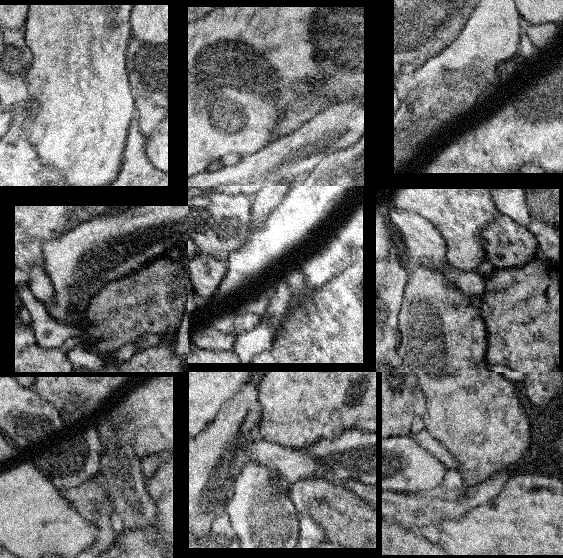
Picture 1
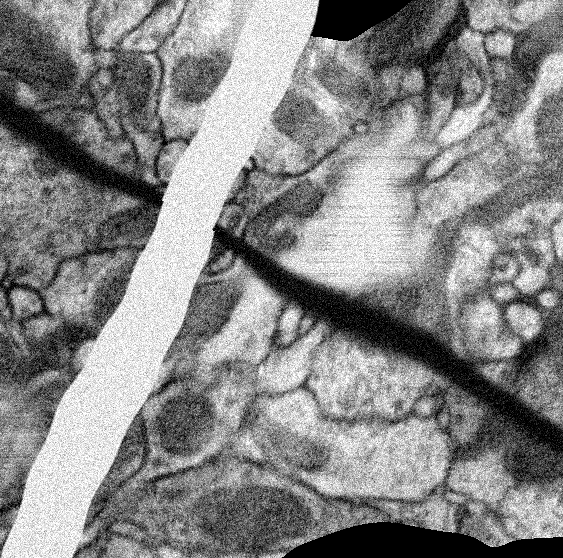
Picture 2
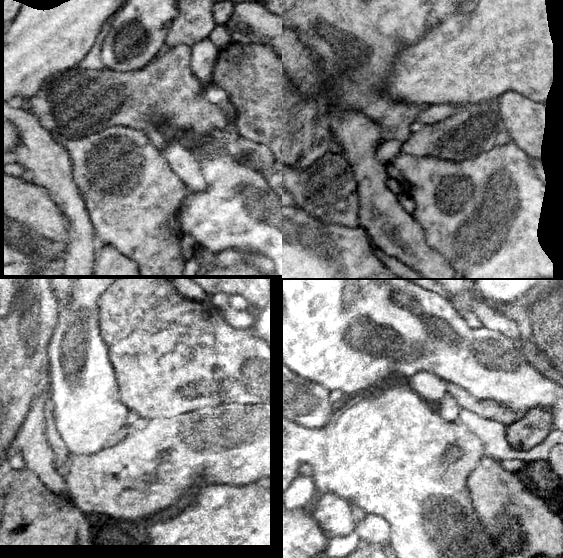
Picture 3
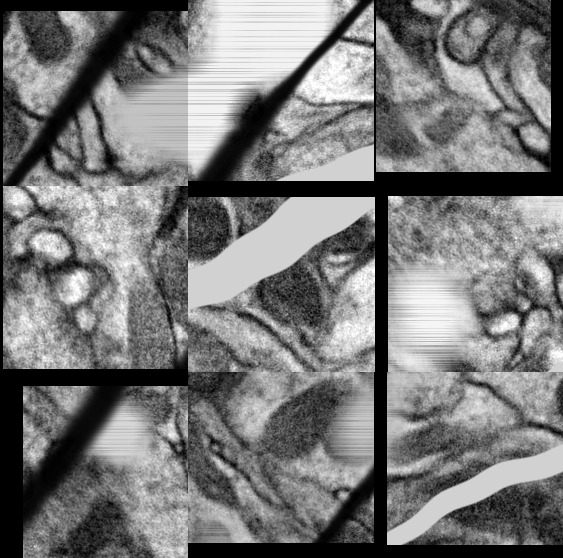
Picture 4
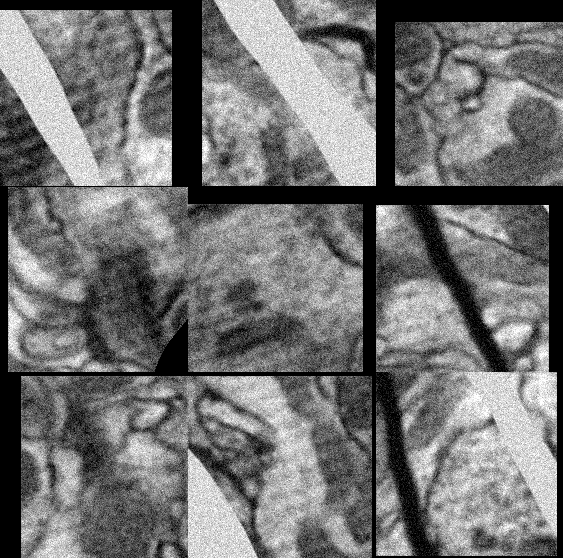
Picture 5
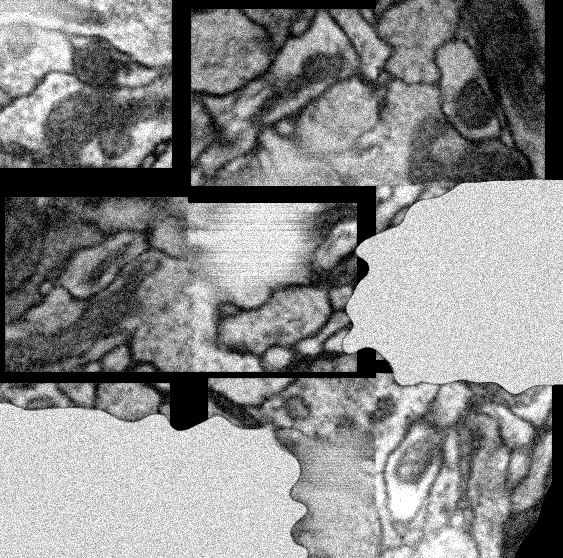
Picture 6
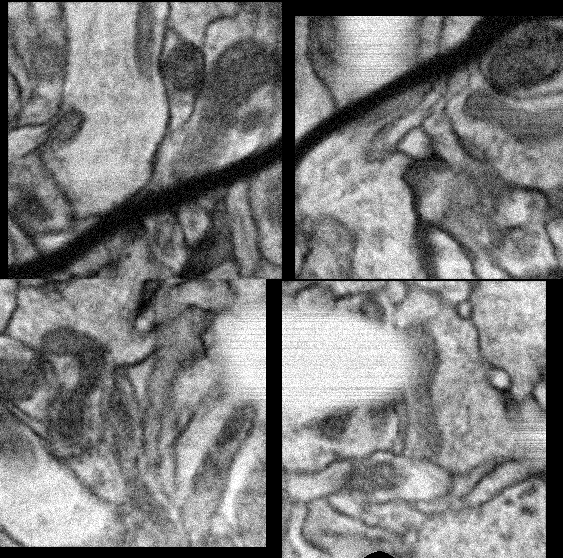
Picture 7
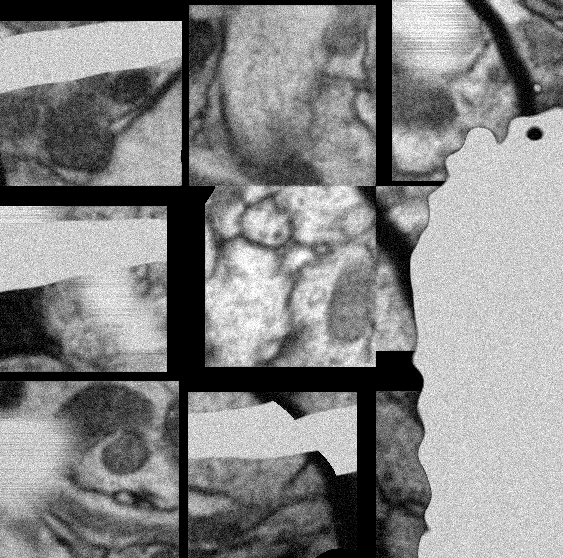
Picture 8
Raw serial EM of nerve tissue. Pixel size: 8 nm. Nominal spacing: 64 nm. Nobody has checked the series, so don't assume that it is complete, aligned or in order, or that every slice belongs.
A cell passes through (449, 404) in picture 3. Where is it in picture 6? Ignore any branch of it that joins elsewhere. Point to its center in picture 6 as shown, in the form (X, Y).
(81, 388)

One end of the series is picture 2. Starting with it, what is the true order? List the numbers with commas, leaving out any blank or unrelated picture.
2, 5, 4, 3, 8, 1, 6, 7

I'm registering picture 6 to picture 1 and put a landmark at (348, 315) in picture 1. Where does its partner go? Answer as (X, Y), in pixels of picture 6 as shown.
(323, 395)

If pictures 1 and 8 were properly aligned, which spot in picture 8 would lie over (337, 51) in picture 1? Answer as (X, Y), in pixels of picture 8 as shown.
(1, 385)

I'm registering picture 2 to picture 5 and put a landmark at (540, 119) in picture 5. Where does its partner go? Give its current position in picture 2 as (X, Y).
(188, 75)

